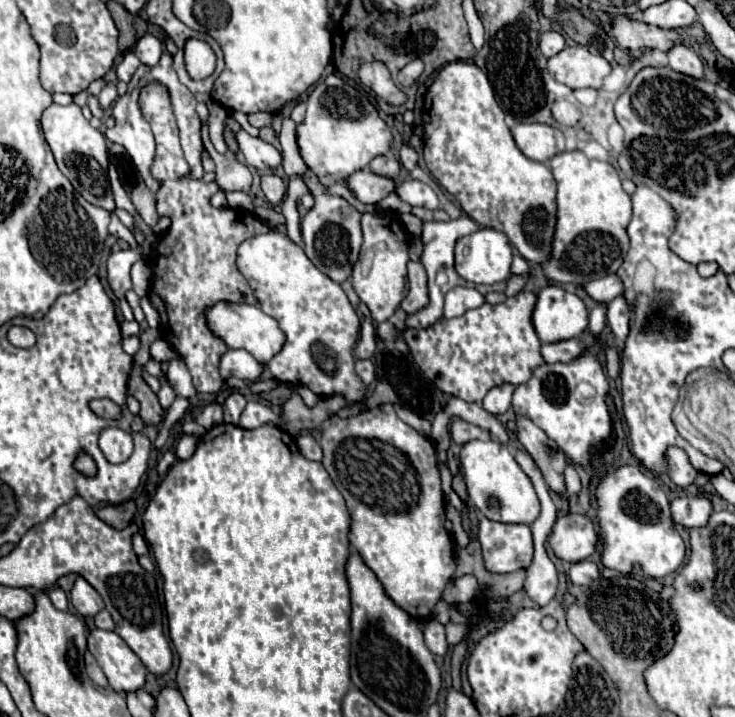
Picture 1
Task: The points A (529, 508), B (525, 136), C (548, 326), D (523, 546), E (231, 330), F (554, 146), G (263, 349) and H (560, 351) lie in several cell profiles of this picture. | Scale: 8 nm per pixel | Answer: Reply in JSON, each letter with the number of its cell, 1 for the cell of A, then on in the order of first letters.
{"A":1,"B":2,"C":3,"D":4,"E":5,"F":2,"G":5,"H":6}

